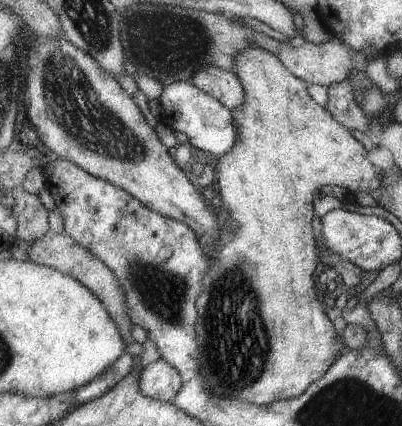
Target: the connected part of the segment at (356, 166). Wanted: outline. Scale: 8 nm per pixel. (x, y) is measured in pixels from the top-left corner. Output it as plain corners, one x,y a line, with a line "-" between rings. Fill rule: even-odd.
35,38
35,40
33,40
33,48
31,48
31,52
29,52
27,94
25,94
23,104
27,106
27,118
29,118
31,126
37,130
39,138
43,140
43,144
45,144
49,150
53,150
61,160
75,162
75,164
79,164
81,168
85,168
89,174
93,174
93,176
97,176
97,178
105,178
105,180
109,180
111,184
117,184
119,188
125,188
127,192
131,192
133,196
137,196
139,200
143,200
143,202
149,204
151,208
155,208
157,212
161,212
161,214
165,214
165,216
169,216
169,218
175,218
175,220
179,220
179,222
189,224
189,226
199,234
199,240
203,242
203,246
207,248
207,252
211,252
211,260
213,260
213,262
211,262
211,268
205,272
205,276
203,276
203,280
201,280
201,288
203,288
203,290
201,290
199,300
197,300
197,308
199,308
199,324
197,324
197,326
199,326
199,328
197,328
197,340
199,340
199,372
203,374
205,384
207,384
207,390
209,390
209,394
211,394
213,398
219,398
219,400
223,400
223,402
229,402
229,400
243,400
243,402
247,402
247,404
255,404
257,408
265,408
265,406
269,406
269,404
273,404
273,402
295,398
295,396
299,396
301,392
305,392
313,382
321,380
321,378
327,374
327,370
331,368
331,364
333,364
333,360
337,358
339,350
343,348
343,346
339,344
341,336
335,332
333,324
331,324
331,322
327,320
327,316
321,312
323,308
321,308
321,304
317,302
315,292
313,292
313,270
317,270
317,268
315,268
315,266
317,266
317,264
315,264
317,260
315,260
315,238
313,238
313,230
311,230
311,218
313,218
311,200
313,200
315,196
319,196
319,194
315,194
315,190
321,188
321,186
335,186
335,188
339,186
339,188
347,188
349,196
353,196
353,194
357,194
357,192
367,192
367,194
369,194
369,192
379,190
379,186
381,186
381,176
379,176
379,172
367,162
367,158
365,158
365,154
367,154
365,148
363,148
353,136
347,134
347,130
343,128
343,124
339,124
327,110
323,110
321,106
317,106
317,104
307,96
307,92
305,92
307,82
301,80
301,78
297,78
295,74
291,74
291,72
287,70
287,66
285,66
277,56
273,56
273,54
269,54
269,52
263,52
261,48
247,48
247,52
243,52
243,54
235,60
235,70
231,70
231,72
239,76
239,80
241,80
241,84
243,84
243,88
245,88
245,94
247,94
247,102
243,104
243,108
239,108
239,110
233,112
233,118
235,118
235,126
237,126
237,134
239,134
239,136
237,136
237,144
231,148
231,152
225,154
223,158
219,158
219,164
217,164
217,180
215,180
215,192
217,192
217,196
221,198
223,206
227,208
229,216
239,224
239,228
237,228
237,232
231,234
231,238
229,238
225,244
221,244
219,248
217,248
217,244
221,242
221,236
223,236
225,232
217,232
217,222
215,222
215,216
211,214
209,202
205,202
203,196
201,196
203,190
199,190
199,188
191,182
191,178
187,176
187,172
183,172
183,168
175,162
175,158
171,156
169,148
165,148
165,144
159,140
155,128
149,126
147,118
143,116
143,112
141,112
139,106
135,104
133,96
127,94
127,90
121,86
121,82
119,82
117,78
105,74
105,70
101,68
101,64
99,64
89,52
77,48
77,46
75,46
73,42
69,42
69,40
43,40
43,38
-
261,320
265,320
265,324
263,324
263,334
265,334
267,342
263,342
263,336
261,336

